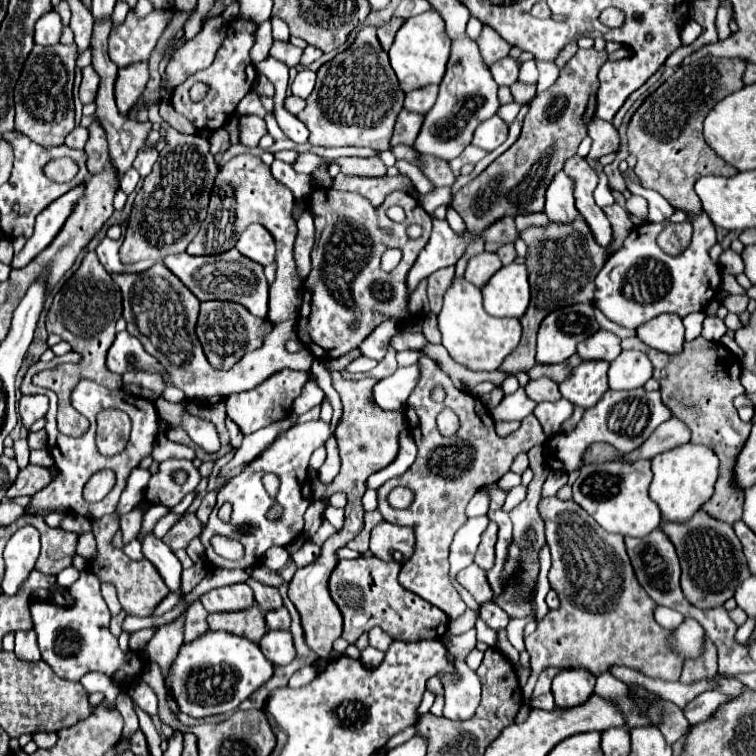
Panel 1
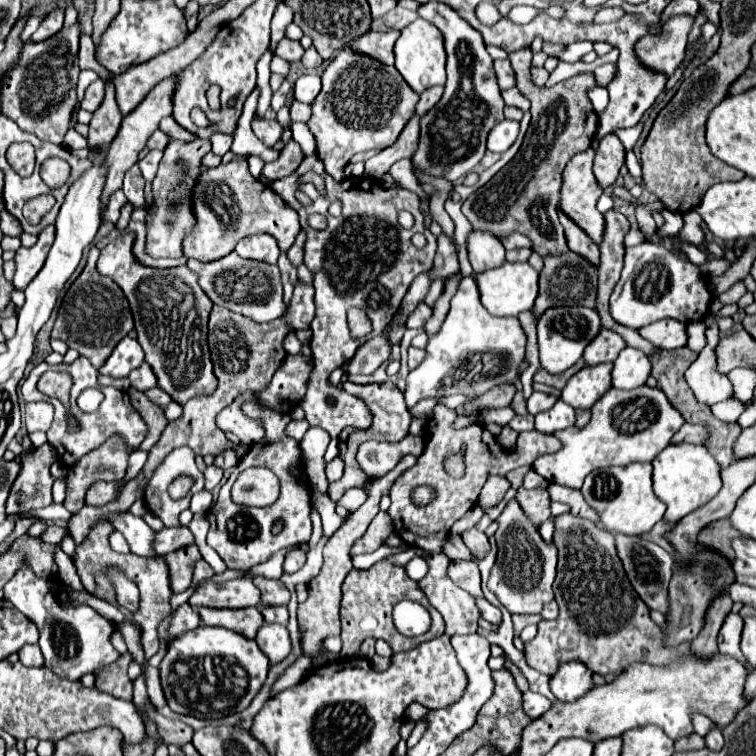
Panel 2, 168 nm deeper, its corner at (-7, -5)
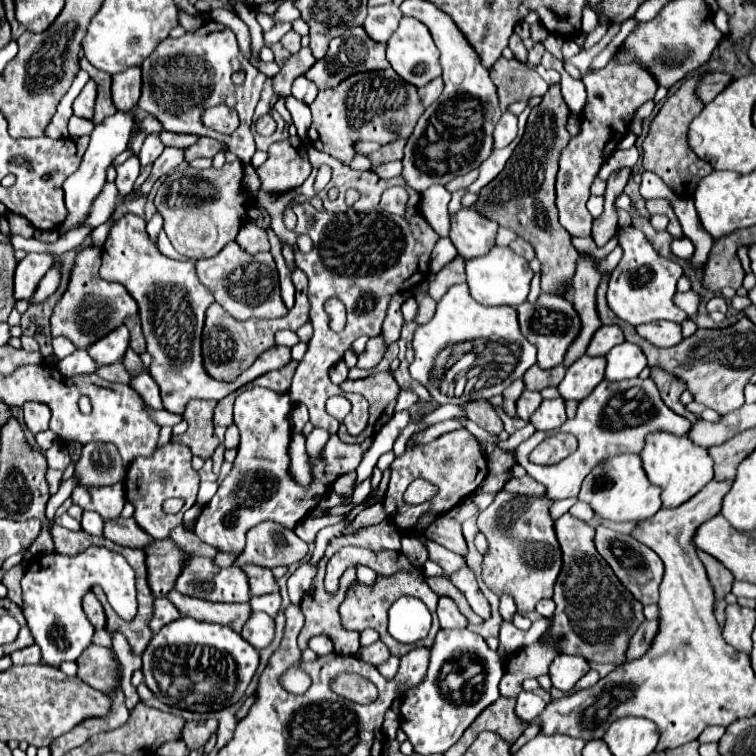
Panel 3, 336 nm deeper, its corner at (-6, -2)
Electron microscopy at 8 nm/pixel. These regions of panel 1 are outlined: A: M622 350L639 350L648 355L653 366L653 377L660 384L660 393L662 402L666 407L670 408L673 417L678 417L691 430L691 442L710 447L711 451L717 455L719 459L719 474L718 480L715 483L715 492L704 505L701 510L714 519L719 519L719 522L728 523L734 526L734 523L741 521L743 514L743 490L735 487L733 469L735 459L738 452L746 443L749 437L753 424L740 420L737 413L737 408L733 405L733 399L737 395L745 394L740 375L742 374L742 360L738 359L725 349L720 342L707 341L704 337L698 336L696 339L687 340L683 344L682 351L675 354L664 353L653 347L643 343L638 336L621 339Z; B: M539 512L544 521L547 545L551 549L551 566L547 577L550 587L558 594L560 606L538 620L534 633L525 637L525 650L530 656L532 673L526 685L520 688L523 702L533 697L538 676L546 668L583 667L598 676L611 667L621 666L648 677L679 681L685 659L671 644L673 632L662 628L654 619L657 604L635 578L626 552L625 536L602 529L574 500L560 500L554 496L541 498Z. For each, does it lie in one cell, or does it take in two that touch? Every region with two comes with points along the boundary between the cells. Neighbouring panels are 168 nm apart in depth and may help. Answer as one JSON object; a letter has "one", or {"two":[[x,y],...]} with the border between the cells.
{"A":"one","B":"one"}

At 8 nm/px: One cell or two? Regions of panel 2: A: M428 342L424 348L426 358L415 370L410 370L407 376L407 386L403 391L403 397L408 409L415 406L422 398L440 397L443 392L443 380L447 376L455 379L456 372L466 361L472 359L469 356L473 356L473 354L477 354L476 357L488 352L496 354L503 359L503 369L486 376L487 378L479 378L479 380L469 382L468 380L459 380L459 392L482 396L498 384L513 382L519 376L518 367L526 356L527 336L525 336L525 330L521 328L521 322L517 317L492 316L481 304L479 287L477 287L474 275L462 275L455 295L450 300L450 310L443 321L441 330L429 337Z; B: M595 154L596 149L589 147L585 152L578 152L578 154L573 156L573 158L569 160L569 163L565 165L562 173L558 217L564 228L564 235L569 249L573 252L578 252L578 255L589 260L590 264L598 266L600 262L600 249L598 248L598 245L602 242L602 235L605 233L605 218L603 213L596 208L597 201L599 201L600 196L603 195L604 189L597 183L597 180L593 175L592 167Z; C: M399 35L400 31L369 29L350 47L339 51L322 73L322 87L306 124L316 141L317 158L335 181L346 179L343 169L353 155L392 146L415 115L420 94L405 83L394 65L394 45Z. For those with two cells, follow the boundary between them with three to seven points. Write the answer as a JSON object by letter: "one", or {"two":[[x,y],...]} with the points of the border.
{"A":"one","B":{"two":[[559,210],[572,219],[598,244]]},"C":{"two":[[350,46],[353,50],[370,55],[383,63],[393,65]]}}

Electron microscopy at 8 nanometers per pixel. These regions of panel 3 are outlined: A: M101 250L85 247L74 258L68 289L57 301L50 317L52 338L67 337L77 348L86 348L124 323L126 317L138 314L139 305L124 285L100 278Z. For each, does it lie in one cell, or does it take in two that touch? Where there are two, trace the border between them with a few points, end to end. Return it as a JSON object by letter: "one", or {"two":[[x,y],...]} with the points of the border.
{"A":"one"}

